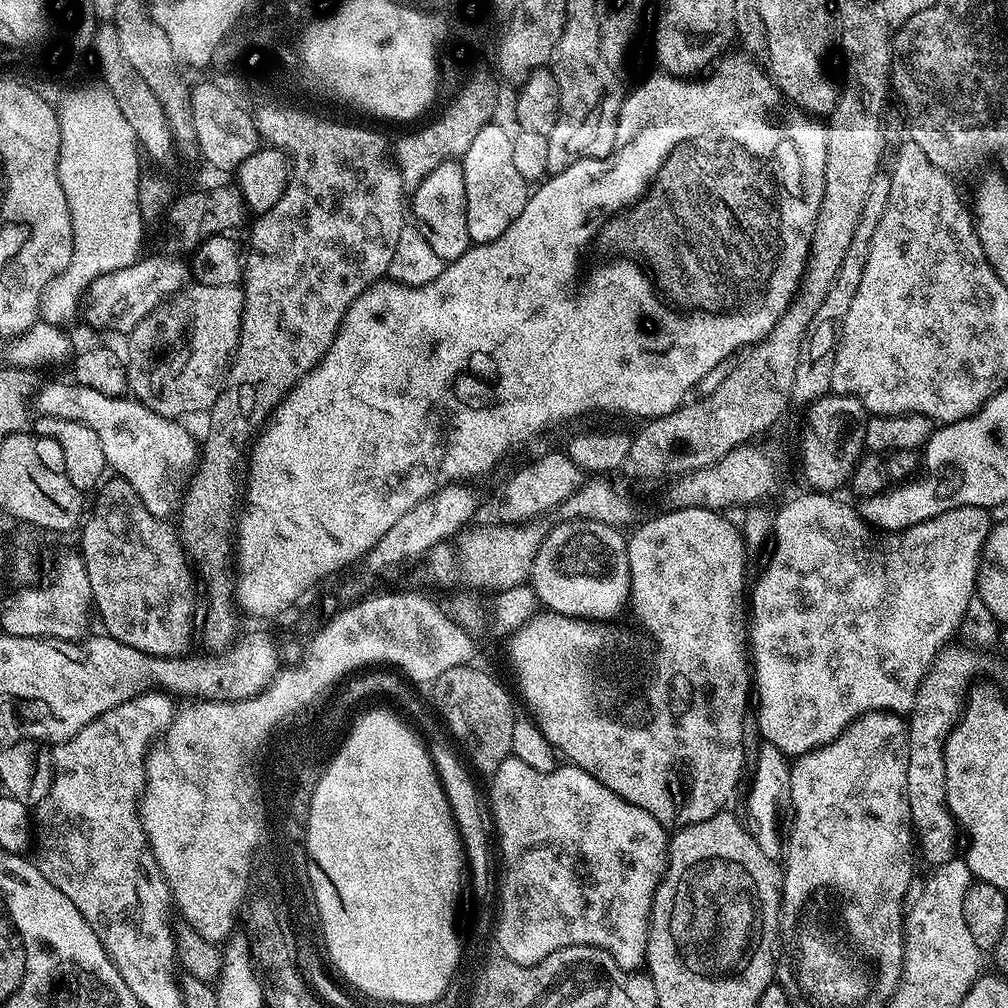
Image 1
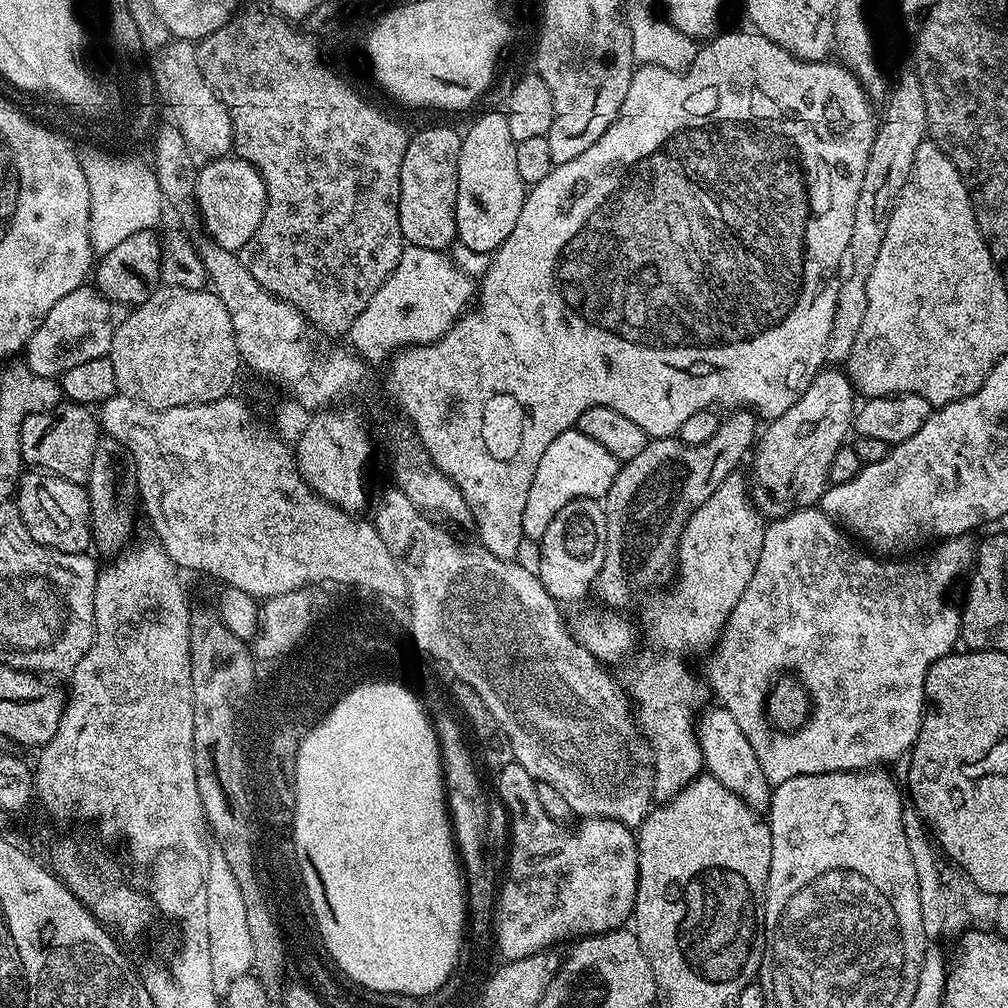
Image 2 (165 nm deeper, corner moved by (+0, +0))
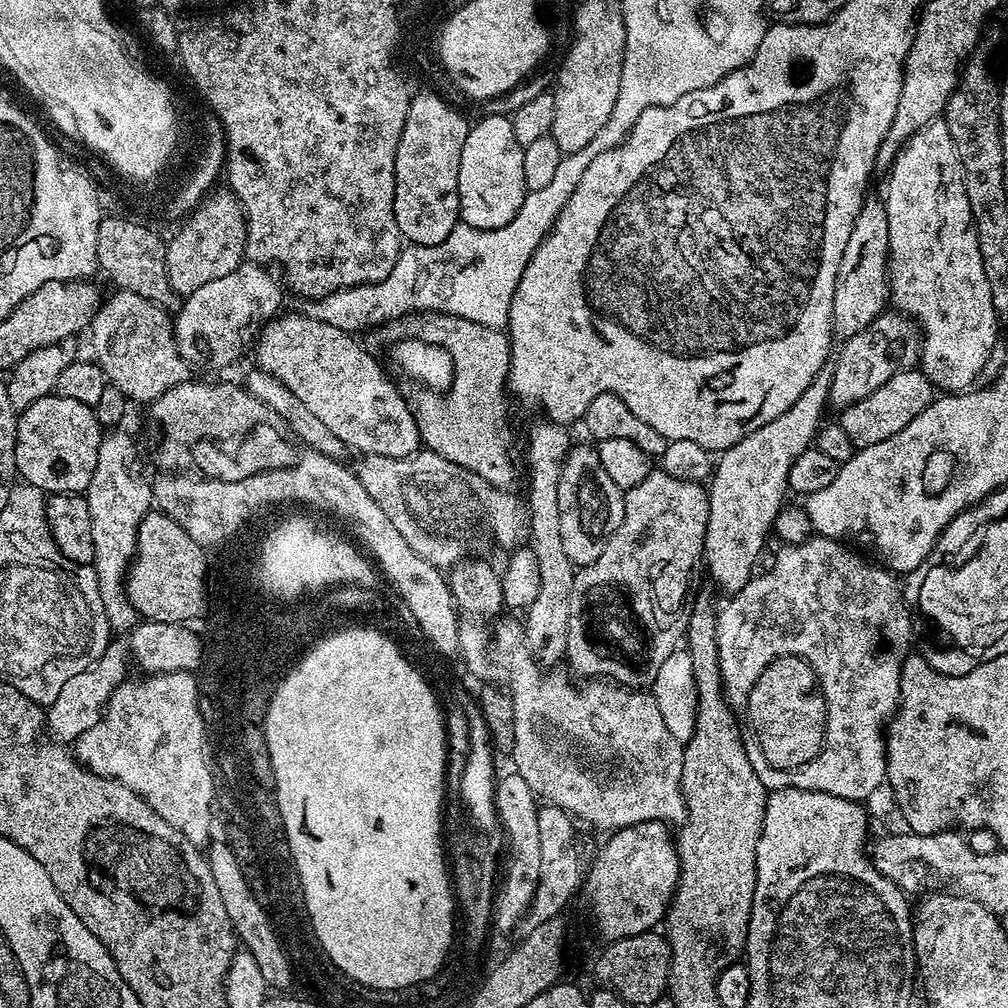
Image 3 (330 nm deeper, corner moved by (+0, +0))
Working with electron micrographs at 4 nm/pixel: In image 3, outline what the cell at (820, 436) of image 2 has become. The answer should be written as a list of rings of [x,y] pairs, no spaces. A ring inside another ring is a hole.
[[[896,310],[885,311],[873,324],[849,337],[840,352],[832,372],[832,385],[828,391],[831,407],[836,410],[849,408],[854,402],[874,394],[878,386],[890,382],[894,374],[915,369],[920,363],[922,333],[920,325],[907,314]]]

